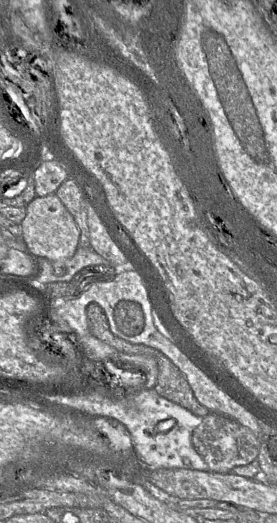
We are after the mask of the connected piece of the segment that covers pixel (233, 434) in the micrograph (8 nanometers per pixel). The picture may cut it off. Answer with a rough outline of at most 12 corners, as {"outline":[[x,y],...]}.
{"outline":[[223,415],[203,417],[195,450],[209,470],[261,479],[260,442]]}

